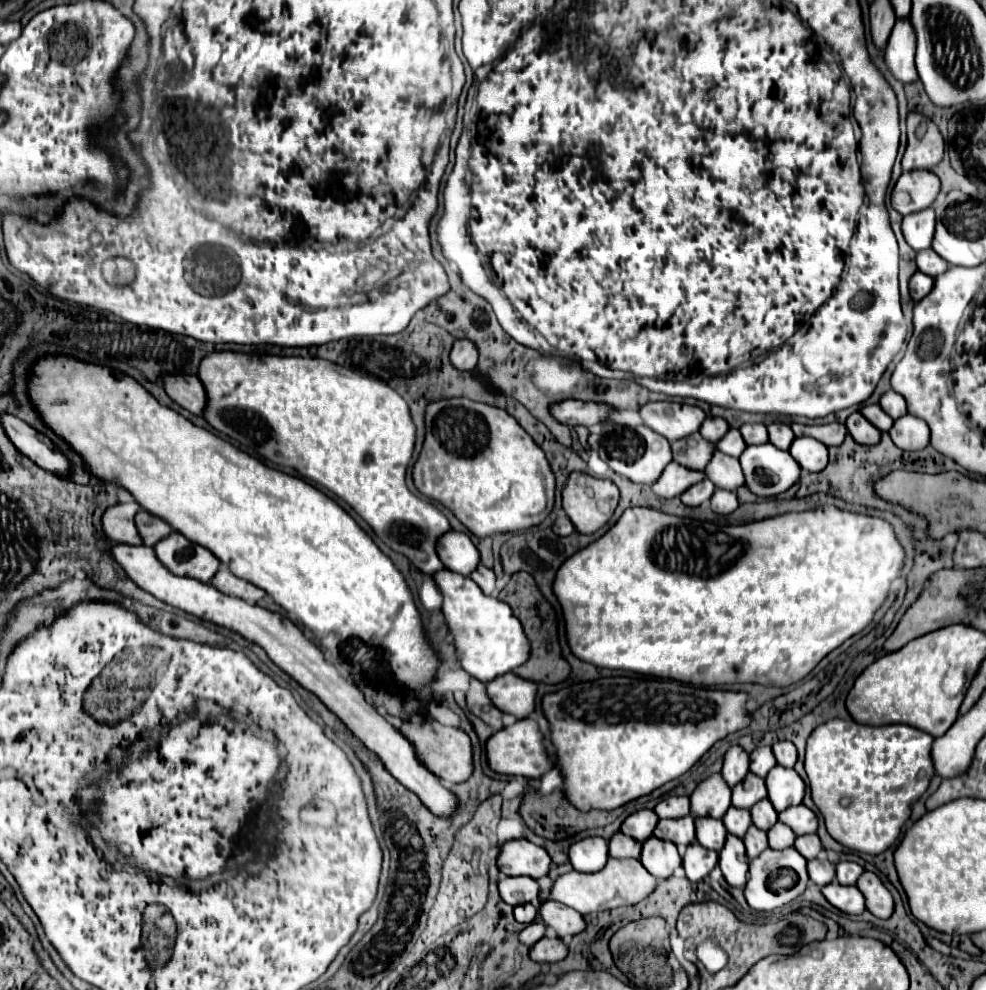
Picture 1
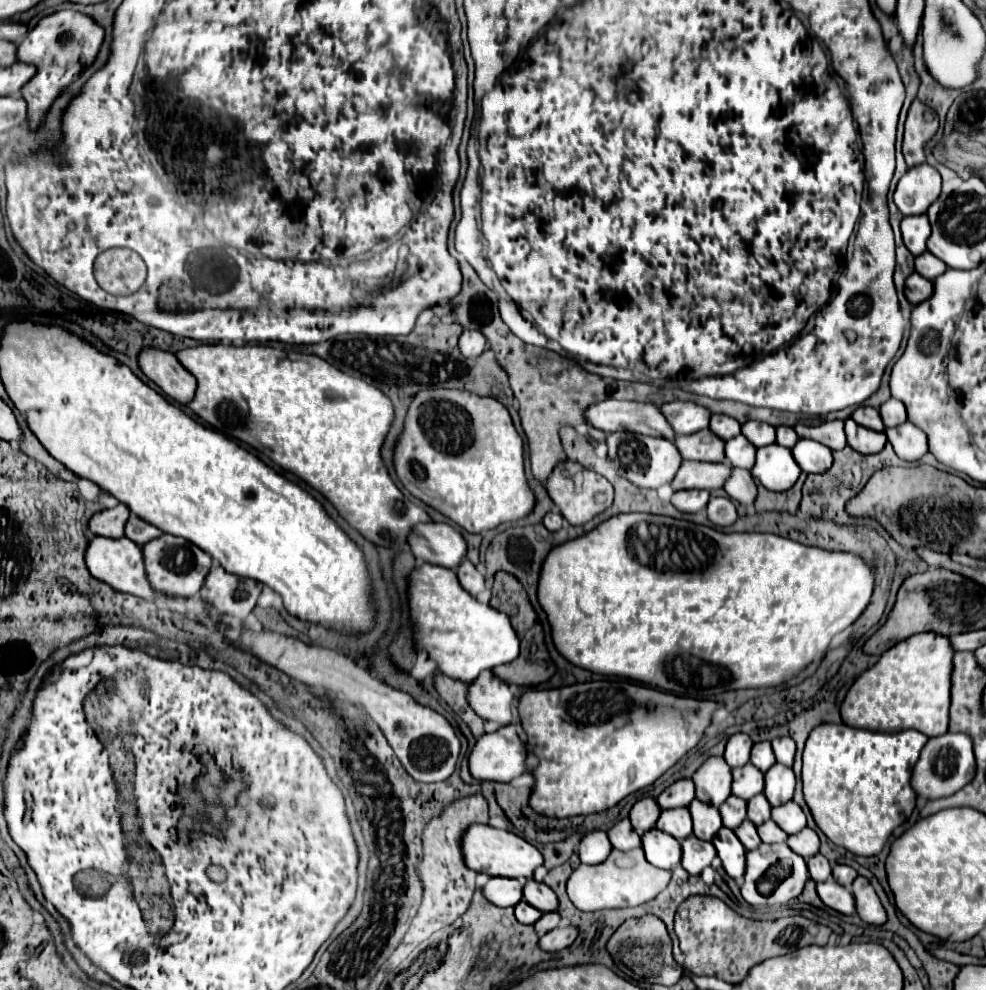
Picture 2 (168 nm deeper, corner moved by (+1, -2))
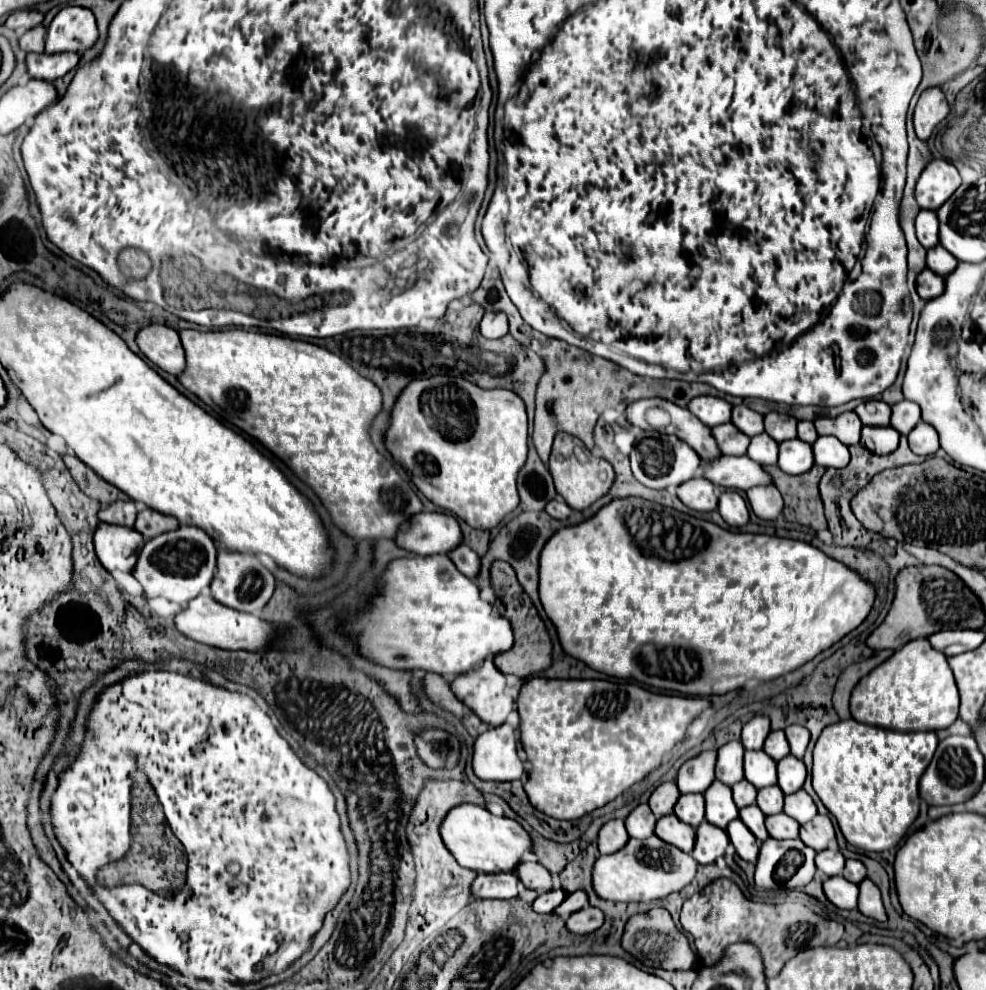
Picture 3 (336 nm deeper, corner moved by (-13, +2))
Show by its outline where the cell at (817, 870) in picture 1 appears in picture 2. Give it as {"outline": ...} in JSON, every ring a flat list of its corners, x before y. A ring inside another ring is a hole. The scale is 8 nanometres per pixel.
{"outline":[[814,855,812,859,808,859,808,871,810,871,810,877,816,881,816,883,822,883,822,881,828,881,832,877,832,867,828,863,828,859,824,855]]}

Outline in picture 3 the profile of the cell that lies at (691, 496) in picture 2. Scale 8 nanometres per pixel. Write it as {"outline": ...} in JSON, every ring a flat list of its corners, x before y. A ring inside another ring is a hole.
{"outline":[[694,477,692,481,682,483,676,493,678,493,678,499,694,511,708,513,708,511,714,511,718,505,714,485,704,477]]}

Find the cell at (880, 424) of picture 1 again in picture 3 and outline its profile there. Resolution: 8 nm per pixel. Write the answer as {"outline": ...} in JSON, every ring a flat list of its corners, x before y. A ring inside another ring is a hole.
{"outline":[[870,399,860,403,854,411,864,425,876,425,876,427,890,425,890,405,884,401]]}

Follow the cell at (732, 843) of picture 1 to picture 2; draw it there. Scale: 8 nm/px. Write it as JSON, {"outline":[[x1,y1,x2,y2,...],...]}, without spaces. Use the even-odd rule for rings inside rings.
{"outline":[[722,827,716,837,712,839,718,857,722,859,722,867,724,871,732,877,732,879,742,879,744,875,744,867,746,867,746,849,744,845,740,845,740,841,736,841,734,831]]}

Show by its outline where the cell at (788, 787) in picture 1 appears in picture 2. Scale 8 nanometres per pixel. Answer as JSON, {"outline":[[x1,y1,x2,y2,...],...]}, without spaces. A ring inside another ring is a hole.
{"outline":[[776,763,776,765,772,765,772,769,766,771,764,795,772,807,778,807,778,805,792,801,794,787,796,787,796,777,794,777,794,771,790,767]]}

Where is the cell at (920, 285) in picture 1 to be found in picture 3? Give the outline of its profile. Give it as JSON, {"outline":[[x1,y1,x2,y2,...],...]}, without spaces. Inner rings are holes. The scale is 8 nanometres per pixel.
{"outline":[[924,269,918,277,916,277,916,291,922,299,934,299,938,295,942,295,944,291,944,277,938,277,934,271]]}

